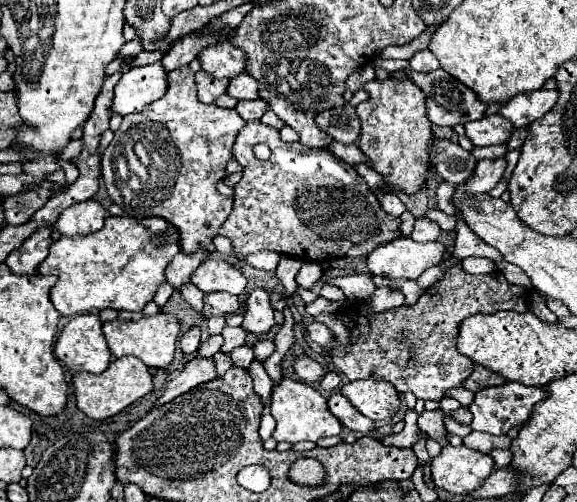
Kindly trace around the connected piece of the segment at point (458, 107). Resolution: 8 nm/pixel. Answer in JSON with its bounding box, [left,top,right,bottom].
[393,68,487,126]

